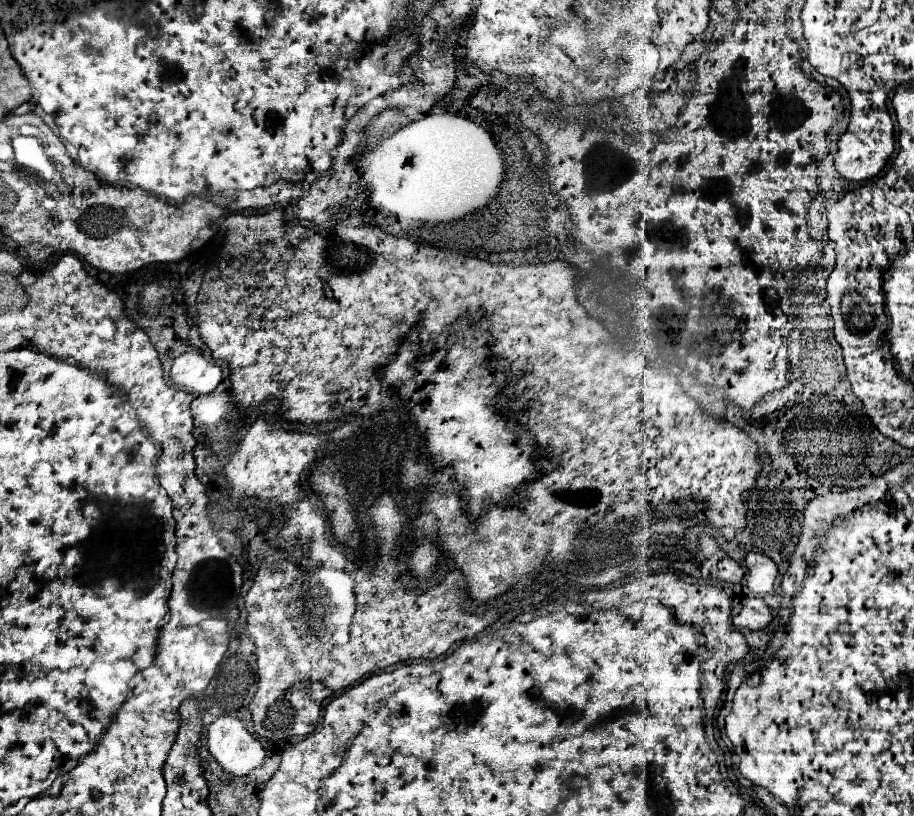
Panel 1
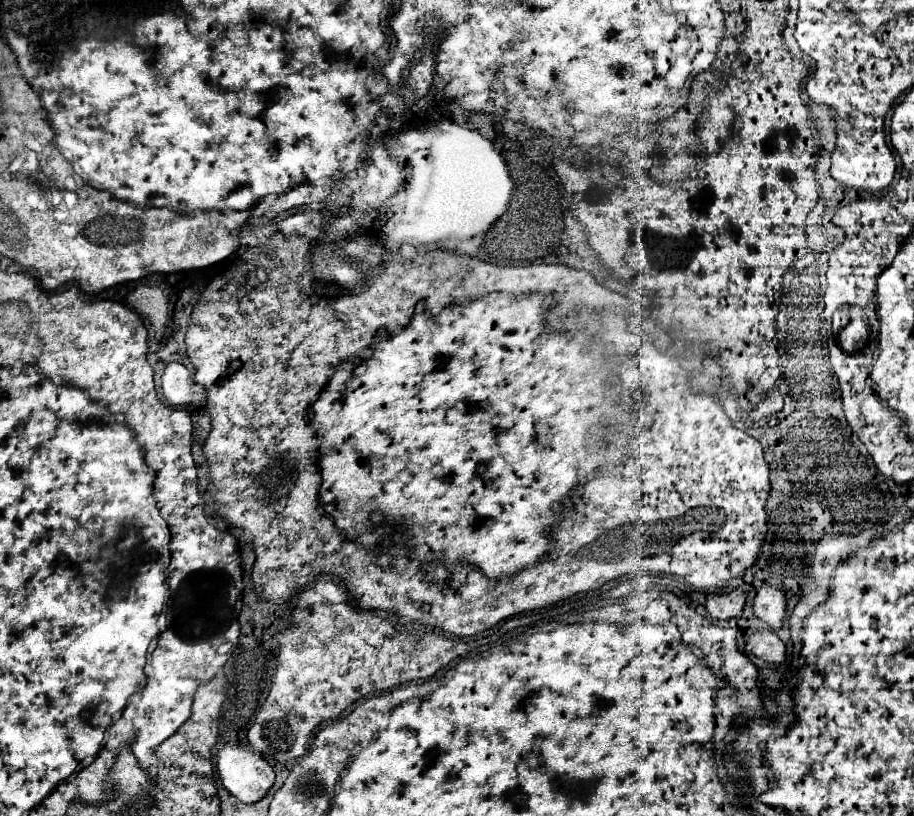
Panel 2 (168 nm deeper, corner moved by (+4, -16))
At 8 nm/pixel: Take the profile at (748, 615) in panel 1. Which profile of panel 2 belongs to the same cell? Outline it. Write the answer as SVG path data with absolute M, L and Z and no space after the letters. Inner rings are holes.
M765 628L749 636L745 652L771 664L781 664L785 660L785 644L779 640L775 630L765 630Z

